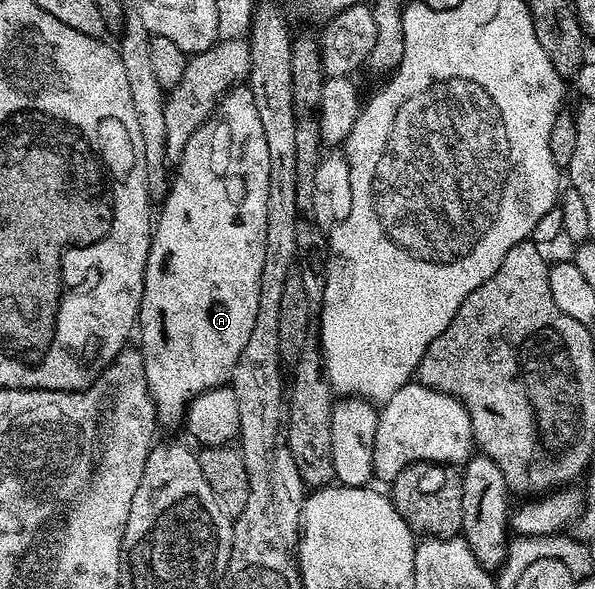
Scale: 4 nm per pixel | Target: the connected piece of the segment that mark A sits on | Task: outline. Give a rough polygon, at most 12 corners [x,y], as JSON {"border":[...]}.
{"border":[[226,91],[152,226],[159,423],[233,379],[260,304],[268,140]]}

